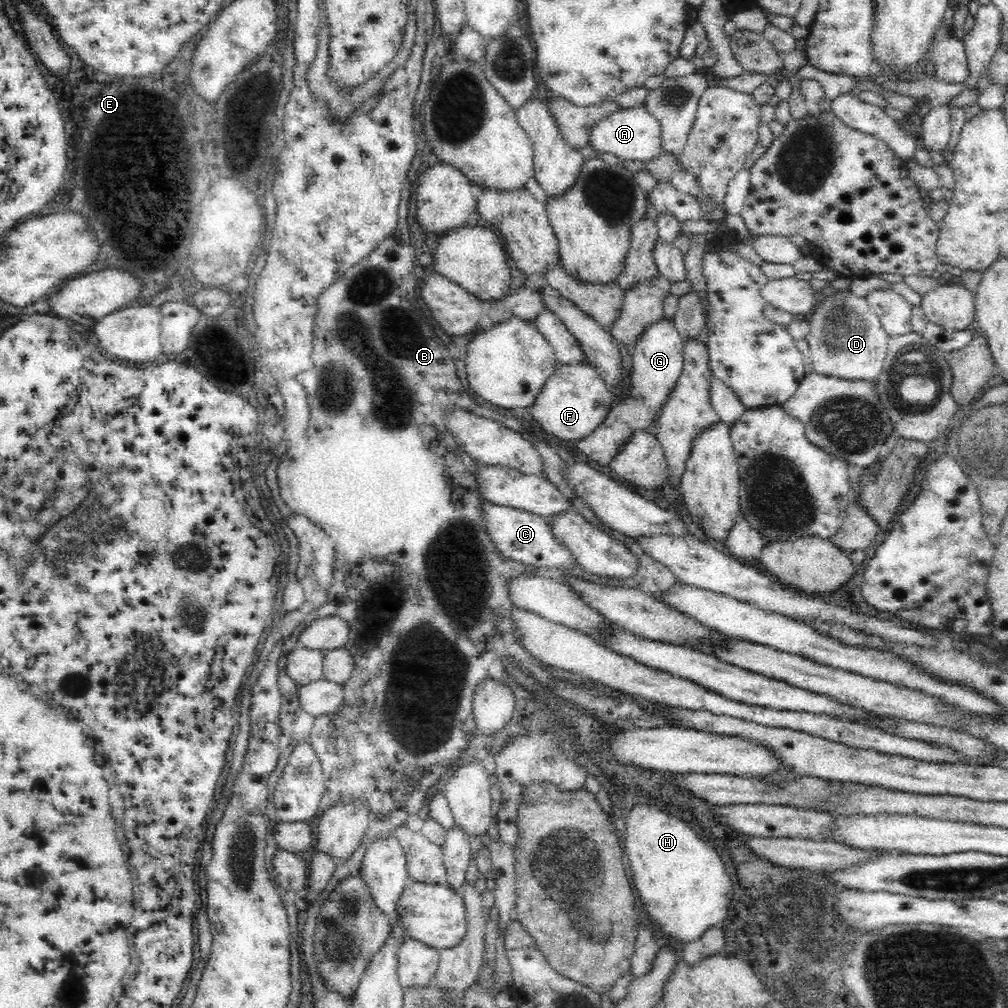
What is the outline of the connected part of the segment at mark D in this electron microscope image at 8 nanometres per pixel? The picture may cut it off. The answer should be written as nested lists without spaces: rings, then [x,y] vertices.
[[[850,287],[840,288],[834,294],[819,295],[807,318],[808,334],[806,334],[805,340],[810,344],[810,354],[807,359],[808,369],[829,378],[875,383],[883,370],[890,336],[882,328],[879,316],[872,310],[866,297],[856,296]]]

